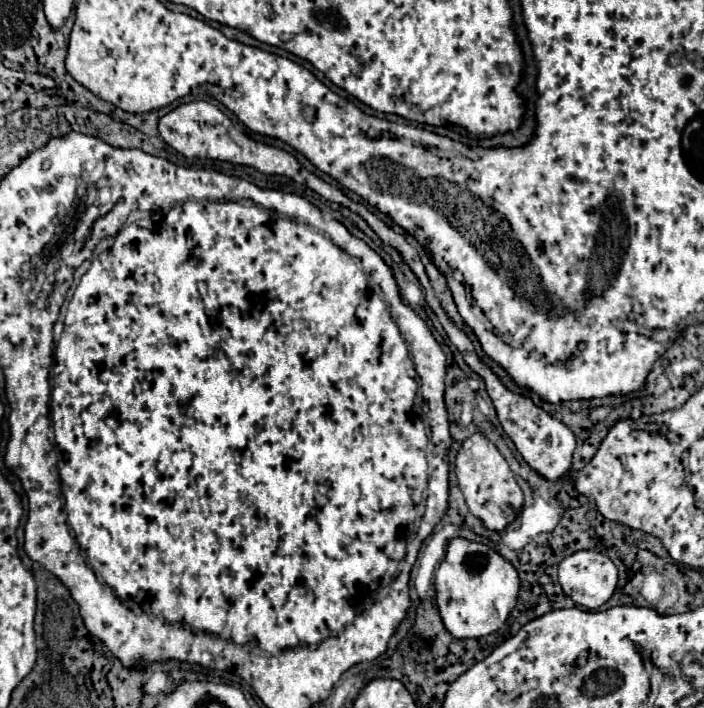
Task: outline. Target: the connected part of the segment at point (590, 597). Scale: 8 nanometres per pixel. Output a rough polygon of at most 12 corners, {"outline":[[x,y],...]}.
{"outline":[[576,551],[558,567],[564,593],[586,609],[602,607],[618,583],[602,553]]}

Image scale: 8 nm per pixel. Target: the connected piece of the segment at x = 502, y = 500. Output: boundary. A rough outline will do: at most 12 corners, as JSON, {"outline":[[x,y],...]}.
{"outline":[[484,435],[456,455],[468,509],[502,531],[522,509],[506,459]]}

